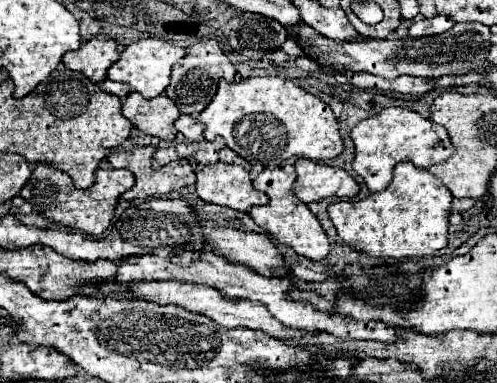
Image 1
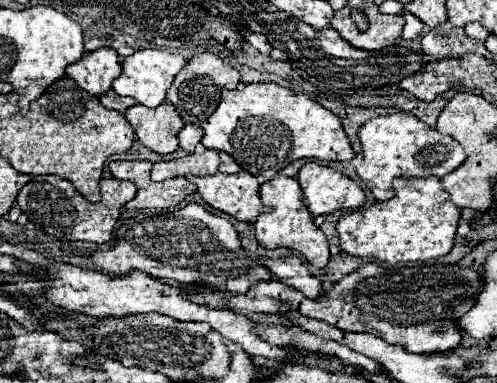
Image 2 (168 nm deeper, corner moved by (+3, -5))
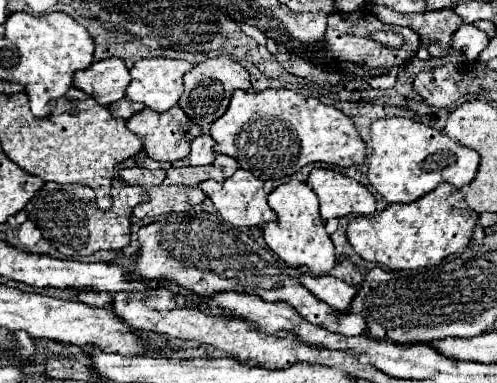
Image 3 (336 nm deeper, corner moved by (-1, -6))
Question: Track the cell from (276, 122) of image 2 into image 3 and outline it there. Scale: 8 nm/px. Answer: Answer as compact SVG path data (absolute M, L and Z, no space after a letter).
M265 88L259 92L235 90L227 112L211 124L211 138L215 140L217 154L227 154L235 158L241 168L251 170L261 180L277 180L283 176L291 176L311 162L325 162L349 168L351 164L363 164L365 160L365 144L355 132L351 118L347 118L341 110L333 106L319 102L317 98L305 98L287 88Z

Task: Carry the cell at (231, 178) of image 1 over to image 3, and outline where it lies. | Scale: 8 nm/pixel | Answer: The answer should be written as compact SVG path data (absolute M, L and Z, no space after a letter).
M239 168L231 178L225 178L223 182L205 180L205 182L199 184L199 188L211 198L219 216L233 226L239 226L239 228L241 226L263 226L263 224L275 220L275 212L267 204L267 194L263 190L263 180L255 178L247 170Z

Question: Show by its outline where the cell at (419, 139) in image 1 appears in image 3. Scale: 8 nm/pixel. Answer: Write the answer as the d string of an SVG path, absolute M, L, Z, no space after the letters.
M383 118L383 120L377 120L375 124L371 124L371 146L373 146L373 154L369 160L367 178L369 178L369 184L389 204L415 202L423 194L435 190L439 182L449 182L455 188L461 188L463 184L469 184L473 180L477 166L479 166L479 154L475 150L471 150L471 148L451 140L449 136L441 134L439 130L433 130L431 126L425 126L423 122L417 122L411 118Z

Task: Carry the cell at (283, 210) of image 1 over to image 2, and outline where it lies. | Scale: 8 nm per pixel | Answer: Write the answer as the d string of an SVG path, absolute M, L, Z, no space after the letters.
M273 177L265 185L261 185L261 201L271 211L265 211L255 221L257 241L265 249L293 249L301 253L313 267L325 267L329 263L329 243L319 227L313 223L313 215L307 211L305 195L295 177Z

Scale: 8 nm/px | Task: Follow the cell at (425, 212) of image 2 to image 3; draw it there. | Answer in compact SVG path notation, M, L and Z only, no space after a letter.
M441 182L433 192L409 204L389 204L375 216L355 216L347 224L347 240L367 262L377 262L389 270L415 270L439 264L451 254L461 254L471 240L477 212L469 208L455 186Z

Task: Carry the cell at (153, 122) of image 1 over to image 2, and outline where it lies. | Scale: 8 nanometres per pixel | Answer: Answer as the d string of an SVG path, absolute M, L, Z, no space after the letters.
M161 103L155 109L133 105L127 109L125 119L131 123L137 139L151 151L169 155L177 151L177 133L183 129L183 119L171 103Z

